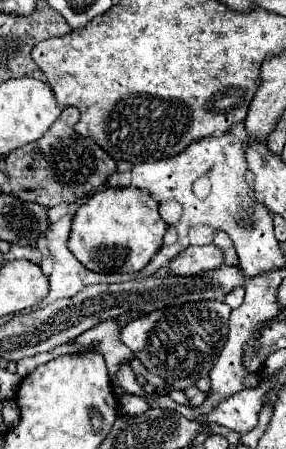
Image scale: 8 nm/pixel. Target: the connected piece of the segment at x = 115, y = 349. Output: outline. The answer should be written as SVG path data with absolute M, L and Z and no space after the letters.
M107 319L107 321L97 323L93 329L85 331L81 337L75 339L81 345L93 345L95 351L99 351L105 357L117 399L121 399L125 395L125 391L117 385L117 371L119 371L123 359L131 359L131 355L133 355L127 349L127 345L119 339L119 333L121 333L121 325L115 319Z

